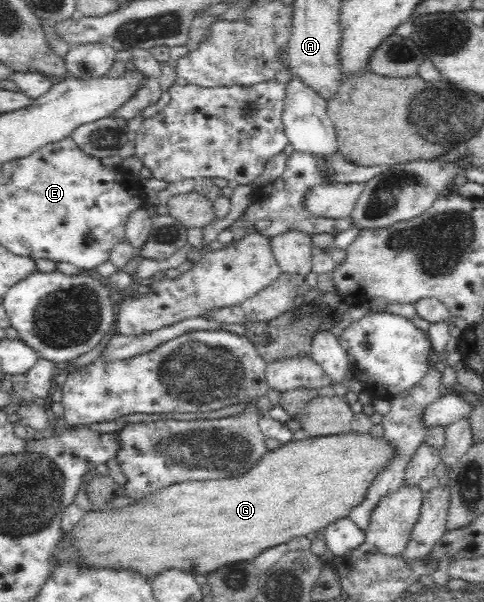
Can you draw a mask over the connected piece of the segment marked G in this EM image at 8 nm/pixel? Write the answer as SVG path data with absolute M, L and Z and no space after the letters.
M345 434L341 436L327 437L308 437L301 441L292 441L283 444L277 450L271 451L269 455L263 457L251 471L232 478L214 479L214 480L195 480L193 482L183 482L159 488L157 491L146 494L143 498L135 499L128 506L123 508L104 508L102 510L87 511L83 518L71 530L62 532L58 544L51 550L47 556L47 564L53 572L57 567L75 567L77 571L95 571L95 568L113 568L113 570L137 570L145 579L153 579L153 576L161 574L163 570L177 568L183 572L198 574L209 574L229 563L238 563L241 561L253 561L259 554L281 544L289 544L295 537L310 537L312 533L319 529L324 529L334 520L347 515L353 505L356 505L366 489L369 487L373 478L389 463L392 457L392 449L384 440L374 440L367 436L356 436L355 434Z

